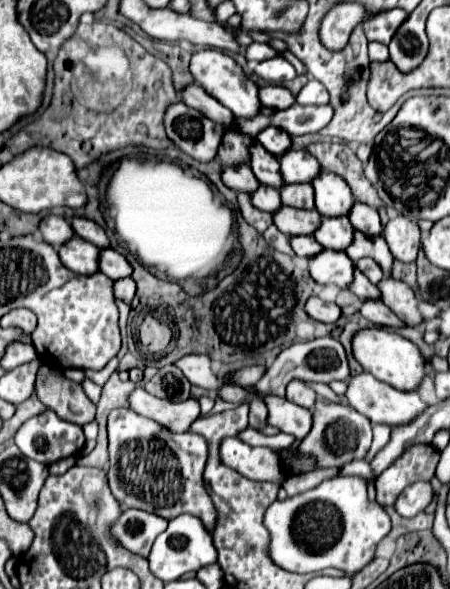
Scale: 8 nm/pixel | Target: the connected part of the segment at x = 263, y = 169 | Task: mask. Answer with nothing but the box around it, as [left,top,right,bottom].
[250,145,286,191]

